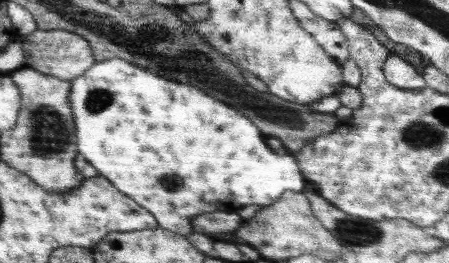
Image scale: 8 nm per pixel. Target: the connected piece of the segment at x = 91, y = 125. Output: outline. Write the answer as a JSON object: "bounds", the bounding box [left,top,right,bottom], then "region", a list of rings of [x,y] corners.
{"bounds":[71,60,304,235],"region":[[[104,60],[86,70],[84,74],[71,80],[71,107],[75,116],[75,135],[78,144],[78,154],[88,161],[100,175],[105,176],[120,192],[129,196],[136,204],[143,206],[154,215],[160,227],[172,232],[186,235],[192,232],[191,221],[195,216],[204,212],[236,212],[242,206],[248,204],[267,205],[279,199],[286,191],[303,191],[304,174],[300,172],[299,164],[295,158],[278,156],[276,152],[267,146],[266,137],[261,130],[243,113],[236,112],[230,104],[220,102],[217,98],[208,96],[203,89],[198,89],[191,84],[178,84],[174,80],[166,80],[166,77],[158,76],[155,72],[134,66],[126,60]]]}

